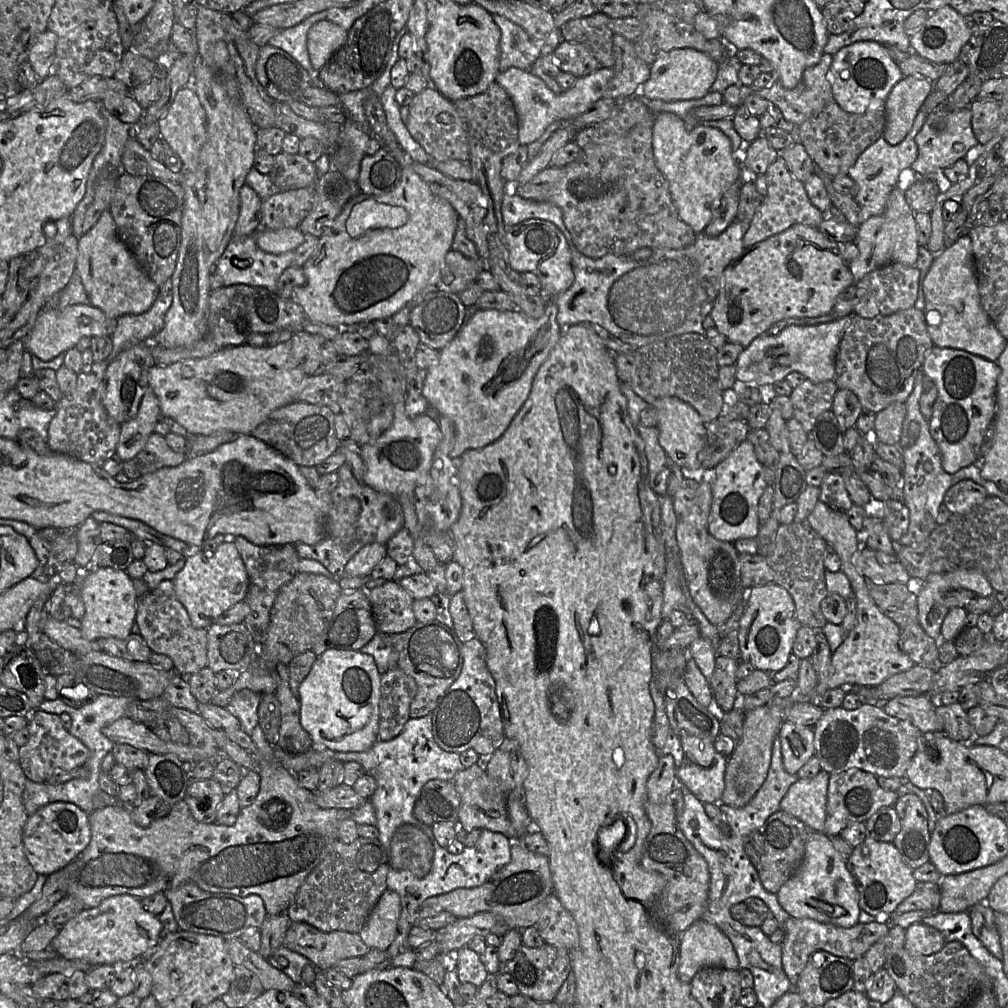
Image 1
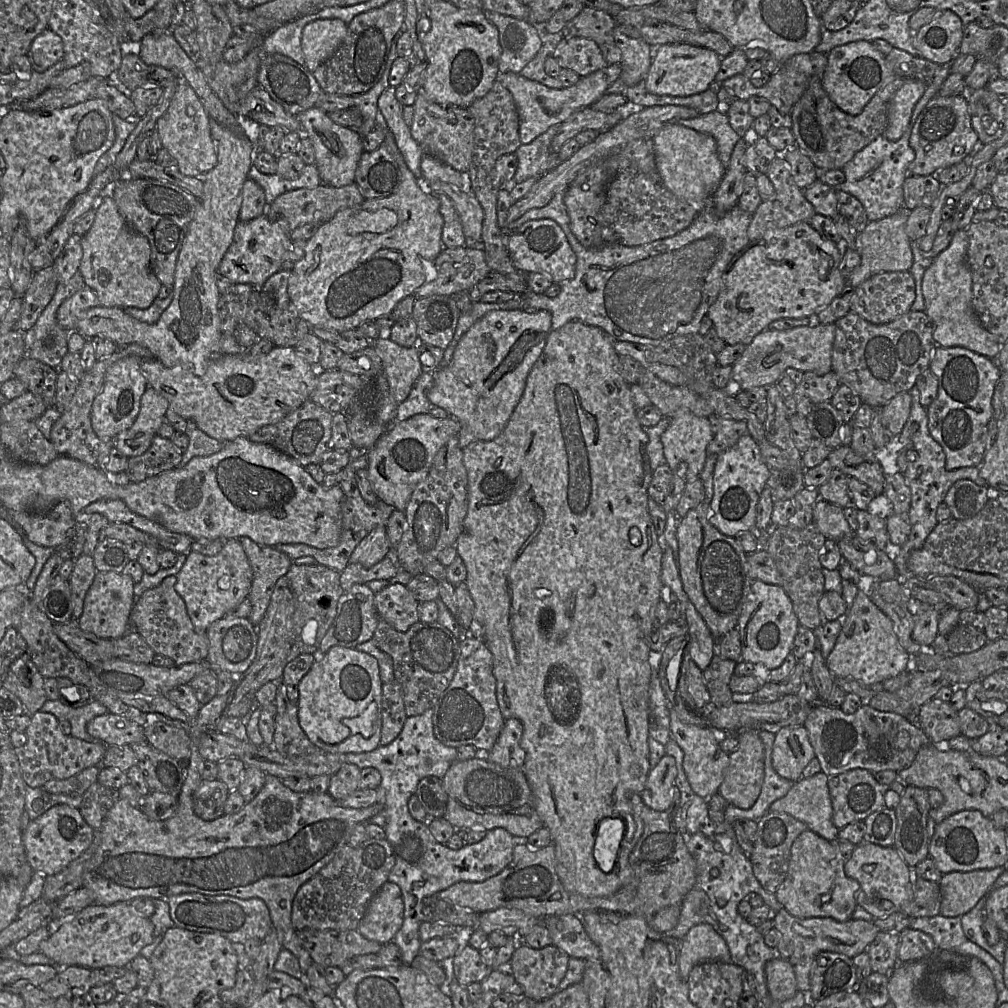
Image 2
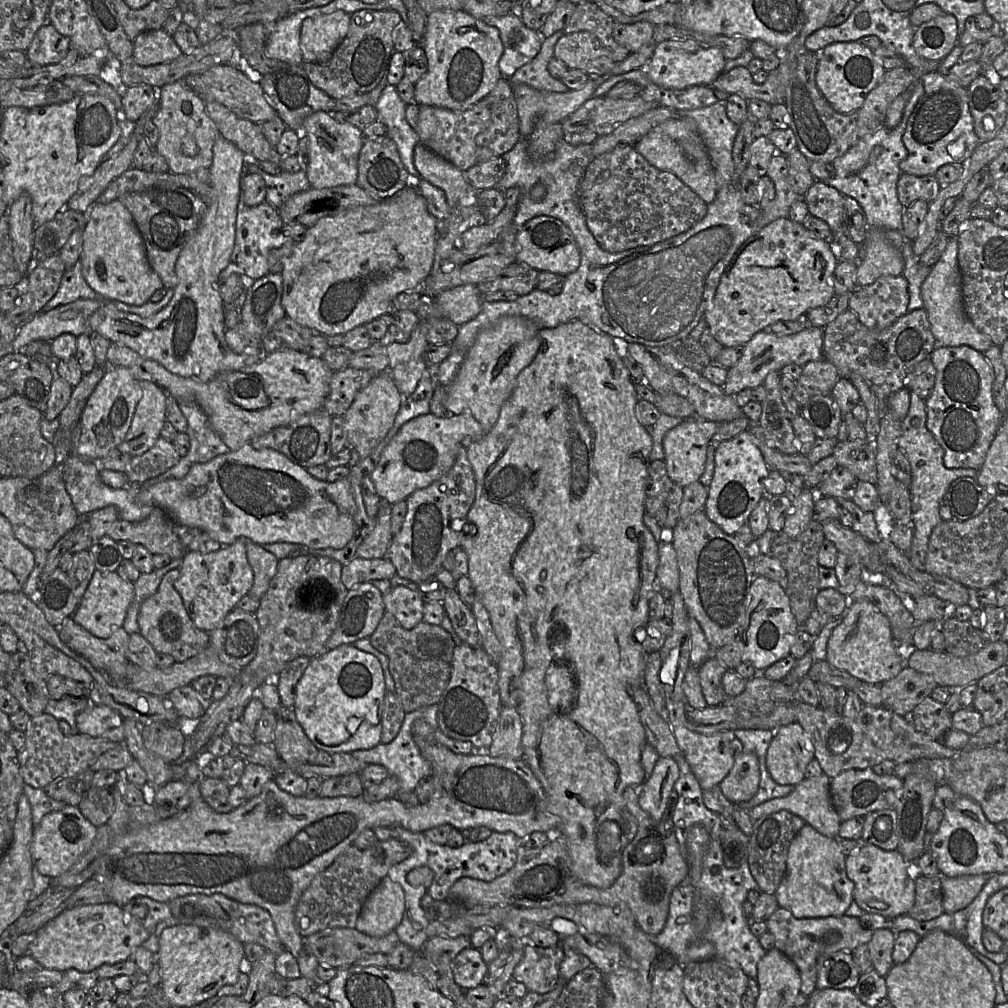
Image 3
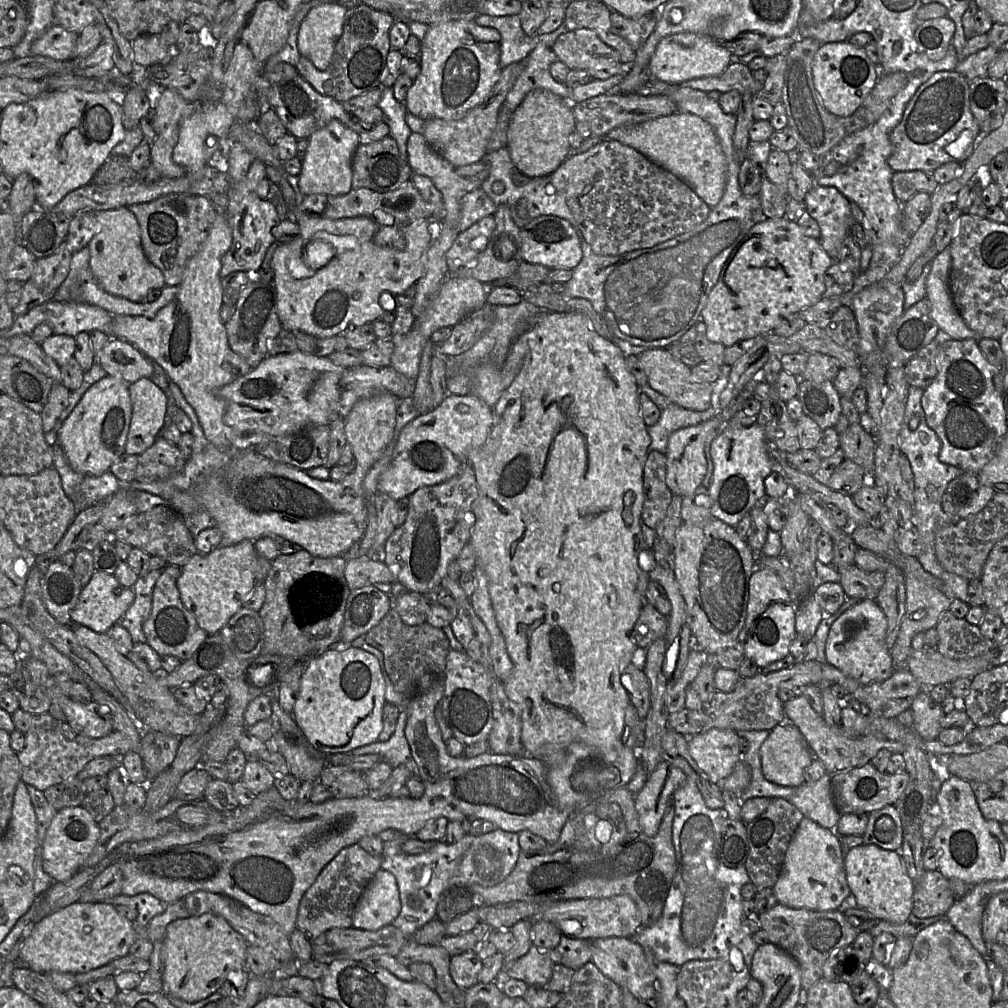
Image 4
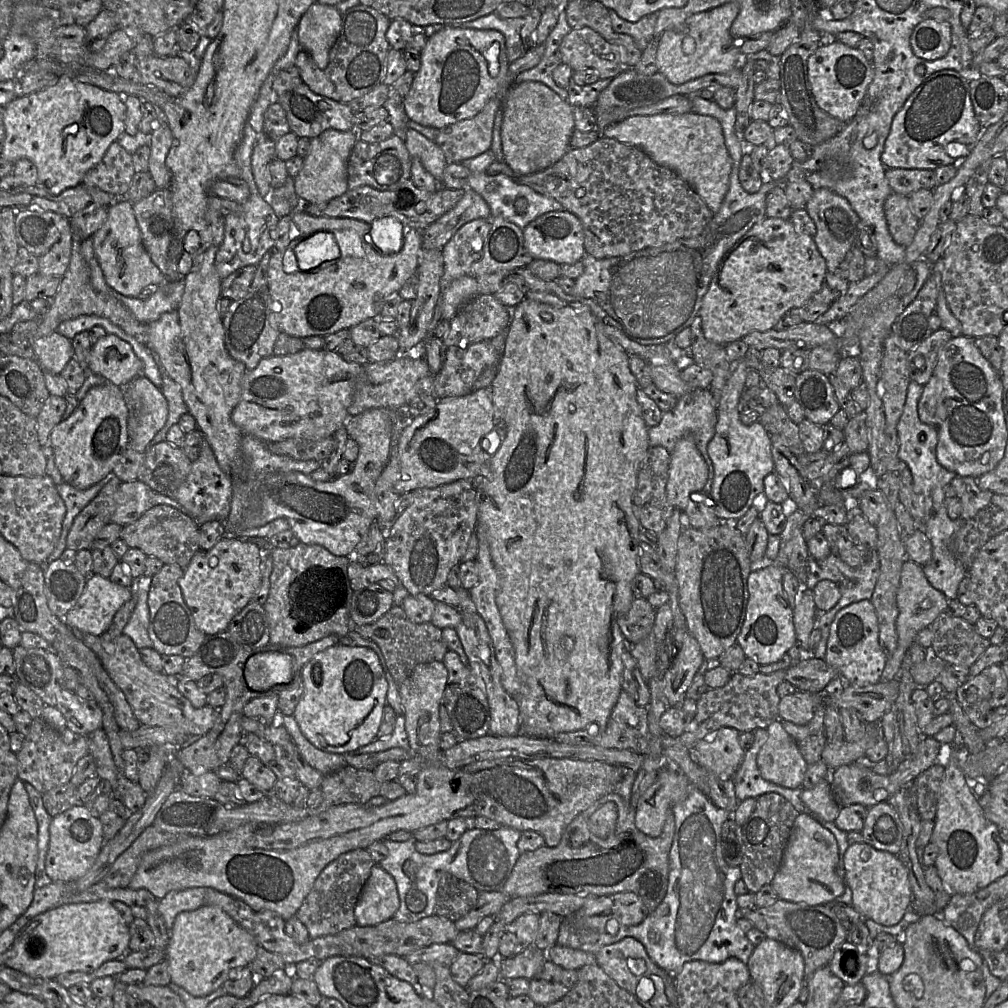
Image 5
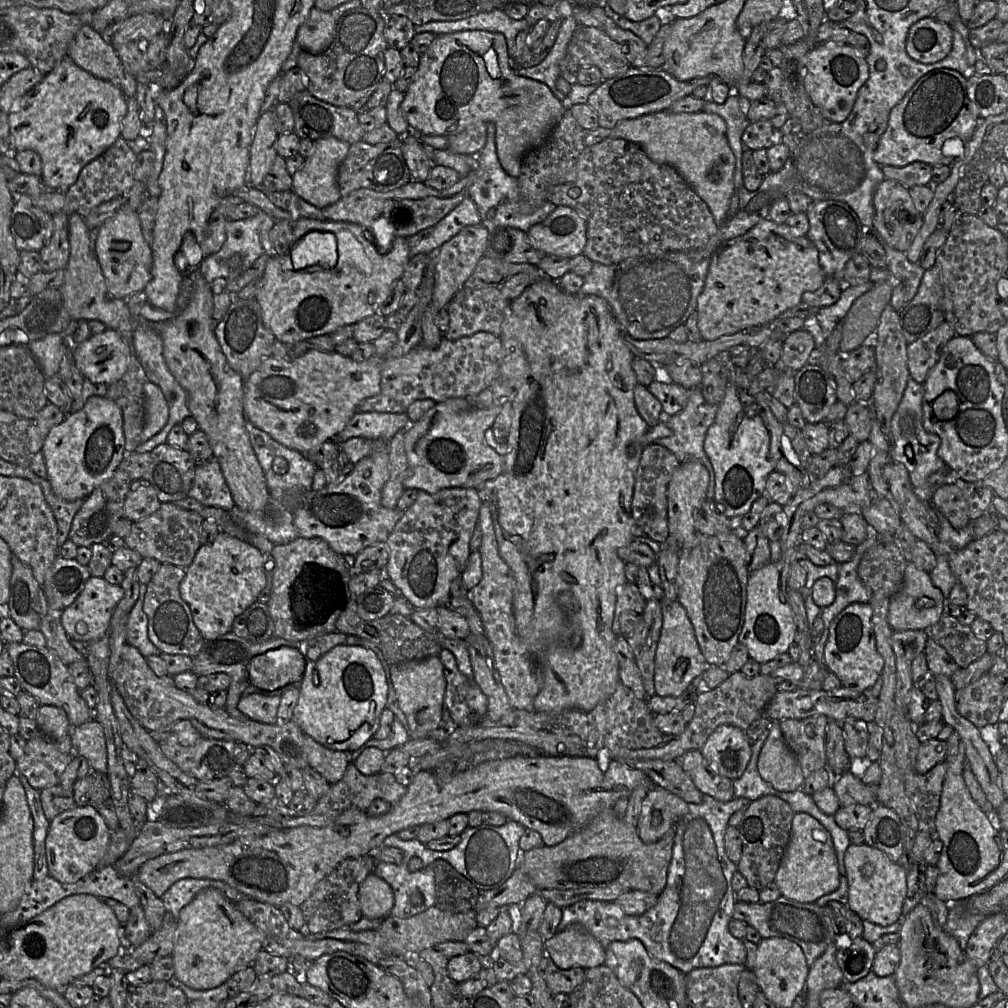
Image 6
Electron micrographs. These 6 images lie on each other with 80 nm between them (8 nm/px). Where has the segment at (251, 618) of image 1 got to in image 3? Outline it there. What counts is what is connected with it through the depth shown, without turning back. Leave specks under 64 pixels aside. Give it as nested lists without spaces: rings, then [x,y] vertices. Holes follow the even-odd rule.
[[[245,540],[248,562],[253,570],[254,582],[249,591],[251,597],[259,600],[268,590],[271,579],[275,576],[279,560],[262,545]]]

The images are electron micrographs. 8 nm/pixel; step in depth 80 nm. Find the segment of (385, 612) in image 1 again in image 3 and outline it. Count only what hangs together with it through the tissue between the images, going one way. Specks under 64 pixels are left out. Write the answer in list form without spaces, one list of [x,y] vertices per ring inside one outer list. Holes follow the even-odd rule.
[[[405,586],[391,587],[383,594],[385,611],[394,615],[405,629],[412,629],[423,621],[424,601],[417,590]]]

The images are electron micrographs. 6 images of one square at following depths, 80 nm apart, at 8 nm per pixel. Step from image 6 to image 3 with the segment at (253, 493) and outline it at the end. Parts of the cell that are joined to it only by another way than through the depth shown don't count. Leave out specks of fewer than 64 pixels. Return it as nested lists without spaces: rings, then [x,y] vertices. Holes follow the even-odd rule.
[[[221,135],[216,139],[209,168],[212,199],[200,225],[178,256],[175,266],[178,283],[174,296],[165,308],[149,318],[120,311],[113,302],[105,302],[89,319],[92,331],[159,363],[175,375],[201,382],[208,382],[222,372],[247,369],[268,355],[263,346],[248,348],[242,354],[228,347],[224,302],[218,289],[219,275],[226,268],[235,244],[241,178],[248,161],[247,155],[231,141]]]

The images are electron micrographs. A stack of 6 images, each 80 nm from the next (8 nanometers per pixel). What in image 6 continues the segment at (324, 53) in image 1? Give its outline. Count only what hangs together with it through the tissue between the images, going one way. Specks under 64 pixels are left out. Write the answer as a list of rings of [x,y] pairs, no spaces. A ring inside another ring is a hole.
[[[313,7],[306,21],[299,27],[296,42],[309,53],[323,53],[332,43],[337,22],[331,12]]]

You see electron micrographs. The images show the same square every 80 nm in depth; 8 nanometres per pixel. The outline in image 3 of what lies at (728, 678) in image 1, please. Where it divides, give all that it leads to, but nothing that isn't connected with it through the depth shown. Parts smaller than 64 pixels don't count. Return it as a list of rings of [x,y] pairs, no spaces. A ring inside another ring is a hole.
[[[715,657],[708,658],[698,668],[702,693],[708,706],[721,705],[726,700],[727,695],[722,686],[722,677],[726,671],[726,666]]]

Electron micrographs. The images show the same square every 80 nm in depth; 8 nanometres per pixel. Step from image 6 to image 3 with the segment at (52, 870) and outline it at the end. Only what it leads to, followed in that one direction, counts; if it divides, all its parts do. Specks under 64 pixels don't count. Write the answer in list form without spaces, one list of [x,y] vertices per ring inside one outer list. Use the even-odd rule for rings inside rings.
[[[66,805],[59,811],[46,814],[33,830],[30,846],[33,866],[51,879],[60,876],[90,848],[96,832],[97,827],[85,818],[77,806]]]

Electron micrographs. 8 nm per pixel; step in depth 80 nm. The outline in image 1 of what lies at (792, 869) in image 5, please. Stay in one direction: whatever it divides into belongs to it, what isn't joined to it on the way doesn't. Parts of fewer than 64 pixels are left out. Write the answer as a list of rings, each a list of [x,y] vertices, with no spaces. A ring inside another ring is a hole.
[[[812,833],[800,866],[776,893],[781,907],[794,918],[809,918],[844,928],[859,923],[859,893],[846,861],[835,849],[831,837]]]

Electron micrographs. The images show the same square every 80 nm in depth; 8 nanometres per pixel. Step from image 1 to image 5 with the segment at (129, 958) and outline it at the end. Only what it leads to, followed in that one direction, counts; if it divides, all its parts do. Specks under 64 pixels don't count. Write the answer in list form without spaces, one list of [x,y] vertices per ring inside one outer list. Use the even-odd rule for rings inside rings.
[[[109,901],[65,904],[32,919],[17,935],[4,966],[31,977],[54,979],[69,972],[93,972],[106,961],[121,959],[128,950],[129,926]]]

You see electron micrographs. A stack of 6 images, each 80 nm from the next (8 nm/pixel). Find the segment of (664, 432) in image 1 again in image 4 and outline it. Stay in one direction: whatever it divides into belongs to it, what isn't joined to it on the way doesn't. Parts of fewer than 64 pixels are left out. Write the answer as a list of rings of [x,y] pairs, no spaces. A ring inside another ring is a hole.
[[[739,394],[727,407],[717,409],[717,413],[712,419],[681,428],[670,435],[666,451],[666,483],[673,495],[680,497],[692,495],[702,485],[707,472],[704,448],[708,435],[715,430],[718,430],[720,434],[731,418],[744,409],[746,401],[747,399]]]

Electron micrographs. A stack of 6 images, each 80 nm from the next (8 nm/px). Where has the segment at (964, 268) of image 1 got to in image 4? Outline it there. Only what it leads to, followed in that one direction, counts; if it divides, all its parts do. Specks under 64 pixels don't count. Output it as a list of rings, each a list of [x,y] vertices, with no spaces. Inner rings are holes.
[[[949,246],[931,262],[931,271],[926,280],[926,297],[931,304],[931,317],[940,329],[942,338],[953,340],[982,339],[964,322],[957,311],[949,289],[951,269]]]

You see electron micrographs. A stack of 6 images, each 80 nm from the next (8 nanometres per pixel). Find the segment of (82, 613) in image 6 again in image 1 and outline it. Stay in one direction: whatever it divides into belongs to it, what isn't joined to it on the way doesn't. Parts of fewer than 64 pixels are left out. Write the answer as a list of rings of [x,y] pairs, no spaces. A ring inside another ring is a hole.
[[[108,567],[81,571],[80,580],[74,585],[85,607],[84,616],[80,620],[83,638],[96,641],[100,638],[128,637],[135,622],[138,602],[132,579],[125,571]]]

